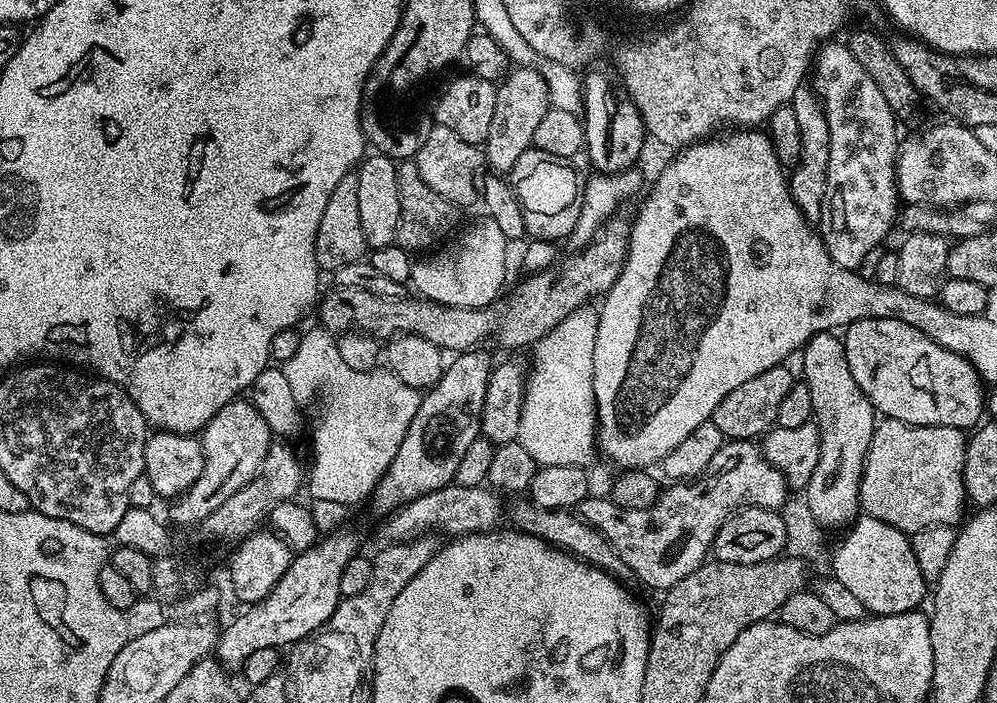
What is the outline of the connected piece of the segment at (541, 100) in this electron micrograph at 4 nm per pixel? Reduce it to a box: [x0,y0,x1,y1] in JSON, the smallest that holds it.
[482,66,549,174]

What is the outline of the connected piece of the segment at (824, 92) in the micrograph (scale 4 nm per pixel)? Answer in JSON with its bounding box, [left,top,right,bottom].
[814,42,902,269]

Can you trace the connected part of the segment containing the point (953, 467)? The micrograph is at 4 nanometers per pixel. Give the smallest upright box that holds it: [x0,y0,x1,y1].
[860,419,966,534]

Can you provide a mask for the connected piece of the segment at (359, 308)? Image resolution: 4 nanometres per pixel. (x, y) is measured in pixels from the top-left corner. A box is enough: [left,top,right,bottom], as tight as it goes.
[319,214,628,354]

